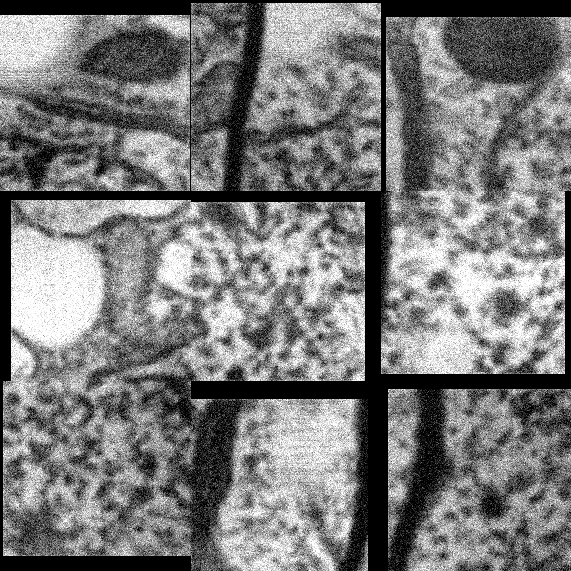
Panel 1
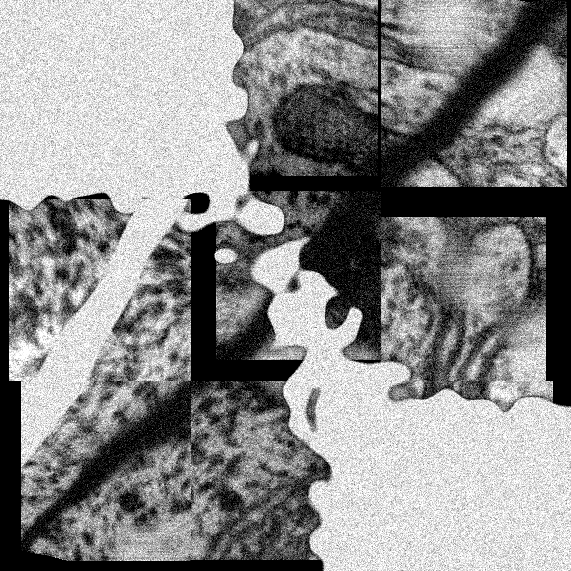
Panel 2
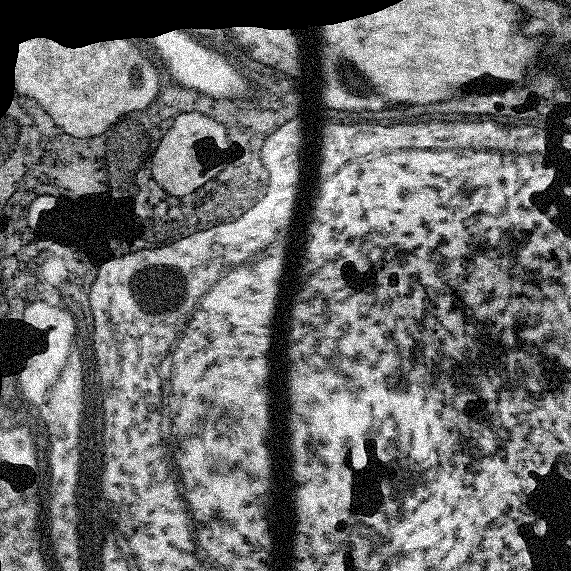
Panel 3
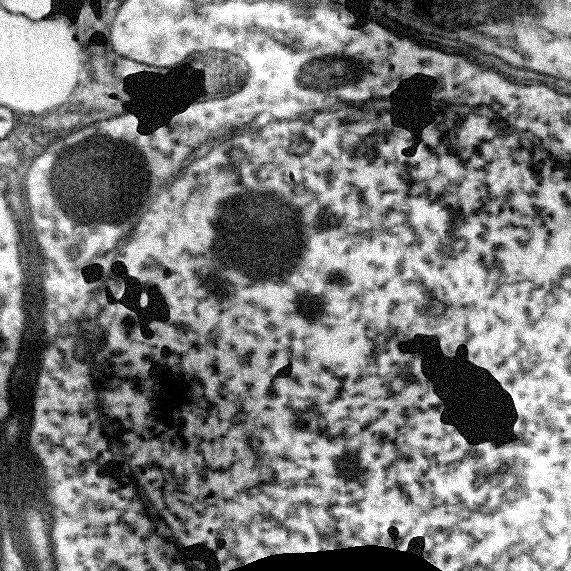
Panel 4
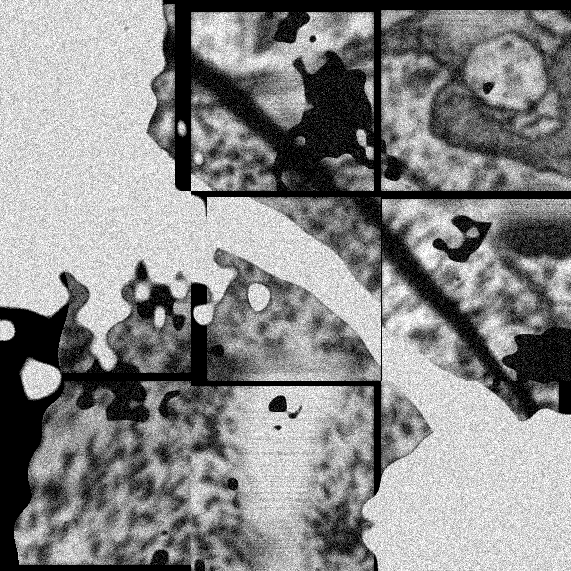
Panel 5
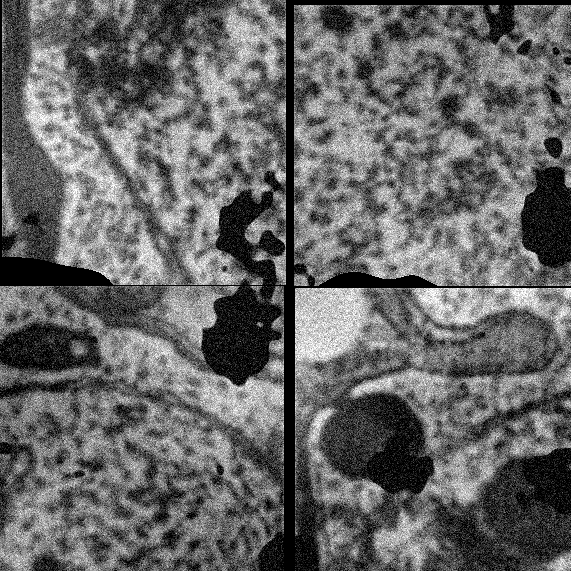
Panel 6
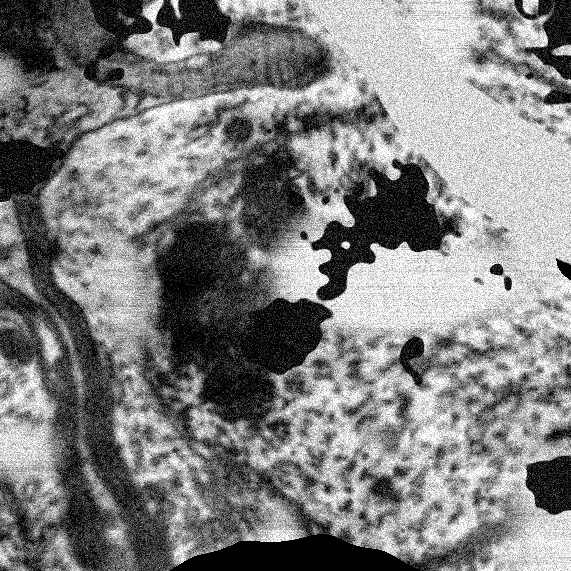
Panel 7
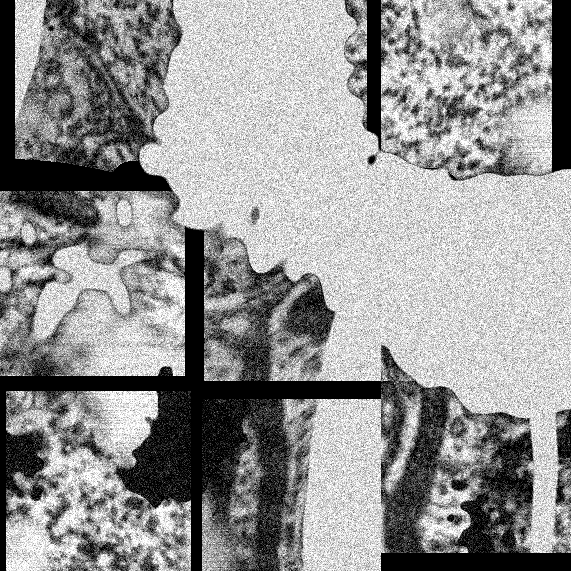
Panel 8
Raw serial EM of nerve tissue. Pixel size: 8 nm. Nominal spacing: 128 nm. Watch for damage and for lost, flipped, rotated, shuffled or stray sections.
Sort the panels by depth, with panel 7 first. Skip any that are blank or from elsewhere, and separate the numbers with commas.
7, 2, 8, 6, 4, 1, 5, 3

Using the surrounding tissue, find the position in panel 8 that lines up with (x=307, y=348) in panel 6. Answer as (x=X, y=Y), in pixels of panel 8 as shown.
(x=235, y=253)

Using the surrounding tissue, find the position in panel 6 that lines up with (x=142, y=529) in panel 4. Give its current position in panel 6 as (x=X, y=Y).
(x=118, y=221)

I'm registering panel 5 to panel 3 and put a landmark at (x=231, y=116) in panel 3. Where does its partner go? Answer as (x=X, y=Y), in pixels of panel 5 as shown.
(x=470, y=44)

